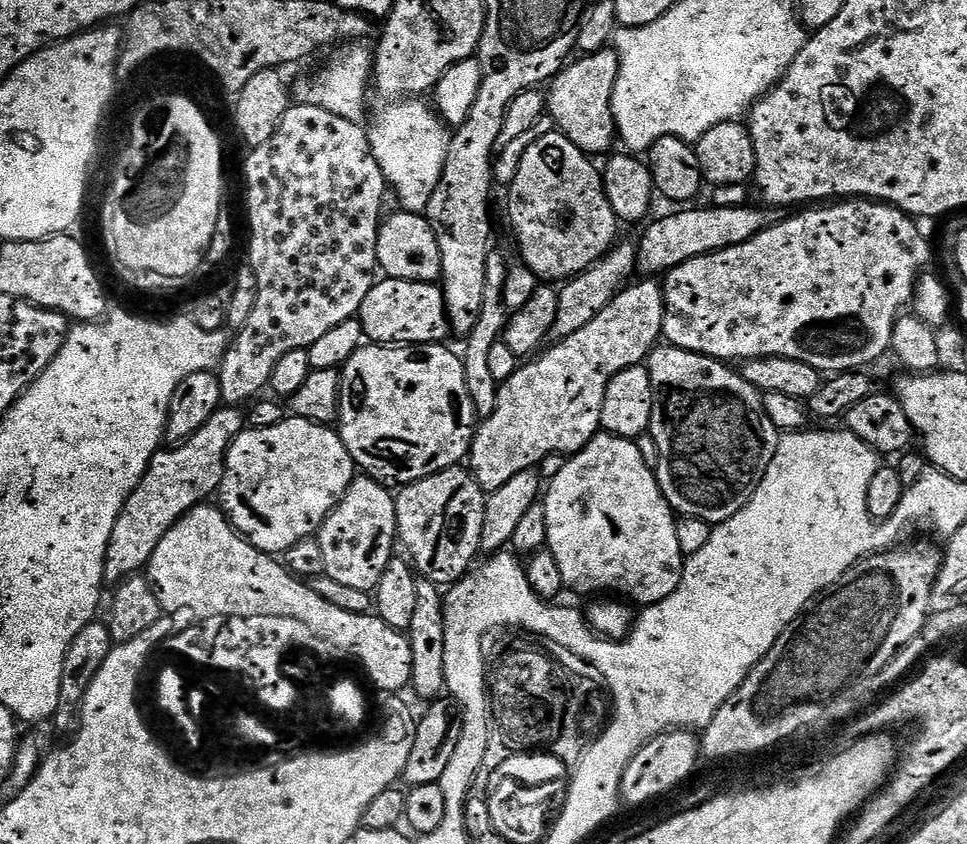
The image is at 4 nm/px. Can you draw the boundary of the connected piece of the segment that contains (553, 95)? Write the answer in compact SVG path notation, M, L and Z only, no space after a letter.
M606 47L600 52L589 52L579 58L581 60L573 59L571 63L560 69L558 75L552 77L546 92L546 112L552 117L555 131L570 138L570 142L574 142L578 150L588 153L589 157L596 158L599 152L611 153L612 143L617 143L618 140L616 119L612 113L612 87L618 82L620 56L611 47Z

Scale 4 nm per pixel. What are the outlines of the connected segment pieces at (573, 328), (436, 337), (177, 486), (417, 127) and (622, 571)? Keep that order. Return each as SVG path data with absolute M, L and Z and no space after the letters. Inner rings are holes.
M617 243L616 247L608 255L602 257L597 264L567 281L559 289L558 318L554 320L551 334L553 341L565 340L570 338L570 334L578 334L578 330L582 330L582 326L594 322L594 318L598 318L598 314L602 314L602 310L606 310L608 303L633 279L632 272L637 271L637 251L635 243Z
M381 279L372 285L358 313L365 337L385 346L444 344L450 336L444 289L439 283L423 284L409 280Z
M221 406L186 442L175 446L161 447L154 454L142 482L130 494L118 522L114 522L114 534L110 534L110 546L106 546L104 559L105 585L121 584L128 577L143 573L147 569L158 542L191 508L211 501L219 493L220 483L224 477L224 463L228 451L238 434L246 427L246 416L239 407Z
M404 98L392 102L367 129L368 141L382 166L385 181L396 191L399 207L406 212L427 213L430 194L442 178L448 147L452 141L449 129L440 119L439 111L424 98Z
M597 434L581 452L569 455L565 459L562 470L547 485L542 496L542 503L546 510L546 534L548 535L546 548L547 551L554 554L559 568L562 569L565 589L573 588L576 592L596 592L592 594L619 594L637 605L640 603L640 606L662 602L666 598L670 598L670 594L674 594L674 590L678 590L686 559L678 546L678 534L676 533L678 516L668 505L668 499L662 494L660 484L656 481L653 465L646 458L642 458L642 450L638 450L635 439L611 434Z

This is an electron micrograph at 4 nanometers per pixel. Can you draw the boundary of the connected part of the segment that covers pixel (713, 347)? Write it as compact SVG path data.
M848 198L843 202L829 203L827 206L812 206L792 215L796 214L797 216L792 216L789 220L777 219L776 223L770 225L765 232L760 232L754 238L750 238L750 242L742 242L726 250L690 258L667 273L662 280L664 290L663 339L671 347L690 350L725 362L743 362L767 356L794 358L798 362L806 362L806 366L814 366L822 374L864 370L869 367L867 364L882 359L884 355L887 357L892 346L894 326L905 309L911 305L916 280L921 272L925 271L927 265L924 263L928 260L928 244L924 241L919 226L916 225L919 223L901 208L895 208L893 204L867 198Z

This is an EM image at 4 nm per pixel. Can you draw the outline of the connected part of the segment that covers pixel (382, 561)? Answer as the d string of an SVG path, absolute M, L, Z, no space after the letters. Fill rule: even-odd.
M357 475L340 499L340 505L320 527L318 539L326 561L325 576L334 578L334 582L342 582L342 586L372 592L382 578L382 570L386 570L394 558L392 551L398 548L395 495L376 480Z

